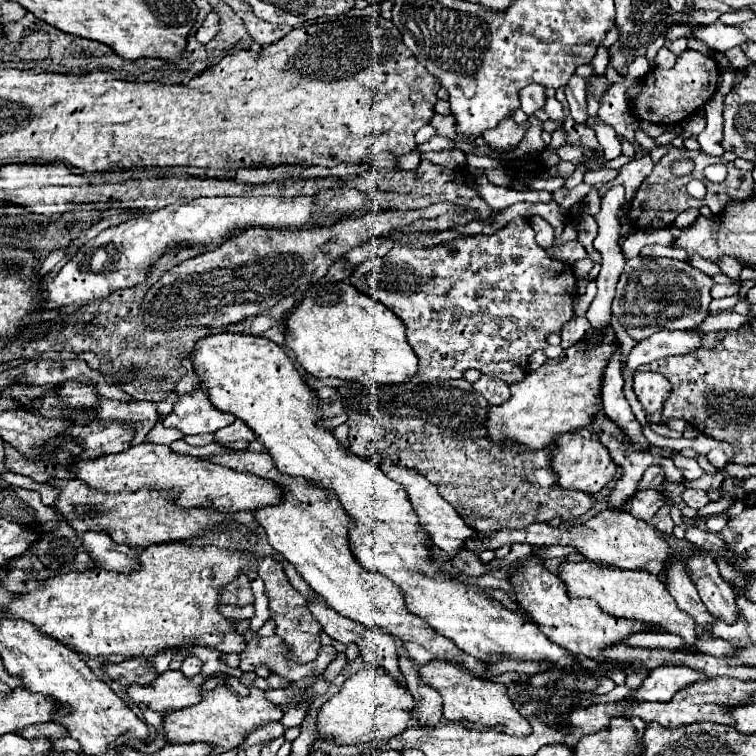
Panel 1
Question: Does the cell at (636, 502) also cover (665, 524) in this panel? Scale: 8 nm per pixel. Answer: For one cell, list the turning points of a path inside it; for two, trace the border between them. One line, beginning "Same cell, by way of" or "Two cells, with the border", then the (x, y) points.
Two cells, with the border (649, 522), (655, 516), (655, 513), (657, 513), (657, 511), (659, 511), (659, 509), (665, 504), (665, 496), (658, 490)

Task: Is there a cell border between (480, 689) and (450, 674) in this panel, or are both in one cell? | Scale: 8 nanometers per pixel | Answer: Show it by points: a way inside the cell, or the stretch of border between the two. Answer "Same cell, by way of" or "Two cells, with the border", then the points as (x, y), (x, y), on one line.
Same cell, by way of (465, 682)

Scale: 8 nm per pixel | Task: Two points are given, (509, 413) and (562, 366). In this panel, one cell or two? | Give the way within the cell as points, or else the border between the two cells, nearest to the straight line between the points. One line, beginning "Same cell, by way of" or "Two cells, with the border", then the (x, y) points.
Same cell, by way of (540, 392)

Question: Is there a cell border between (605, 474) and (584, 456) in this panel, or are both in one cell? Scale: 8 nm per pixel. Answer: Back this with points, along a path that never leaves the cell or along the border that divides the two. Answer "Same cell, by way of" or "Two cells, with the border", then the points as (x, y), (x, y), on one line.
Same cell, by way of (587, 467)

